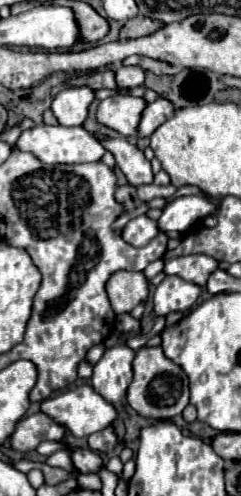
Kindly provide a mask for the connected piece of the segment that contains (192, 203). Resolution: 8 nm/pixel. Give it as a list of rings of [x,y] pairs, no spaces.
[[[182,196],[168,204],[158,220],[160,232],[188,232],[206,216],[216,214],[216,204],[208,196]]]

